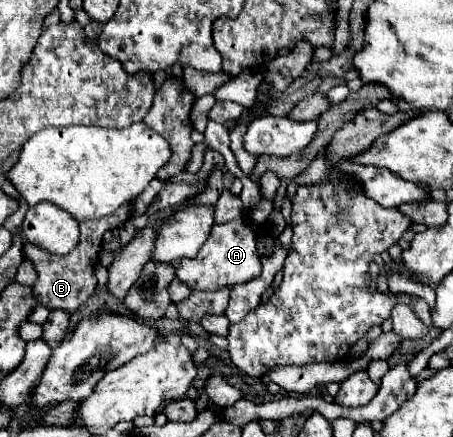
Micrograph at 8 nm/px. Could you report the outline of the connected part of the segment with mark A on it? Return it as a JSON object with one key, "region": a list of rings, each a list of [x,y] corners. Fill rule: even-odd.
{"region":[[[245,221],[215,223],[207,241],[195,259],[181,259],[177,267],[177,277],[189,287],[199,291],[217,291],[221,287],[235,287],[247,283],[261,275],[261,261],[257,251],[255,233]]]}

